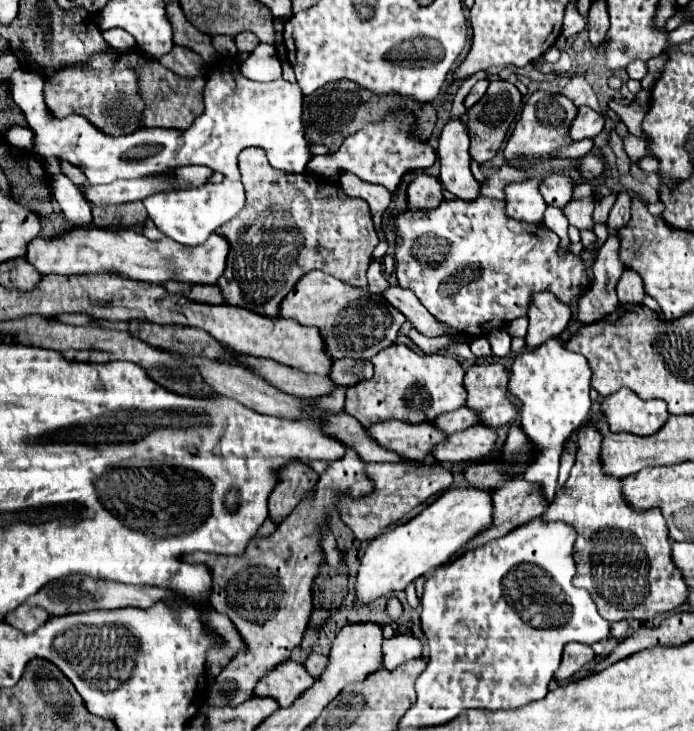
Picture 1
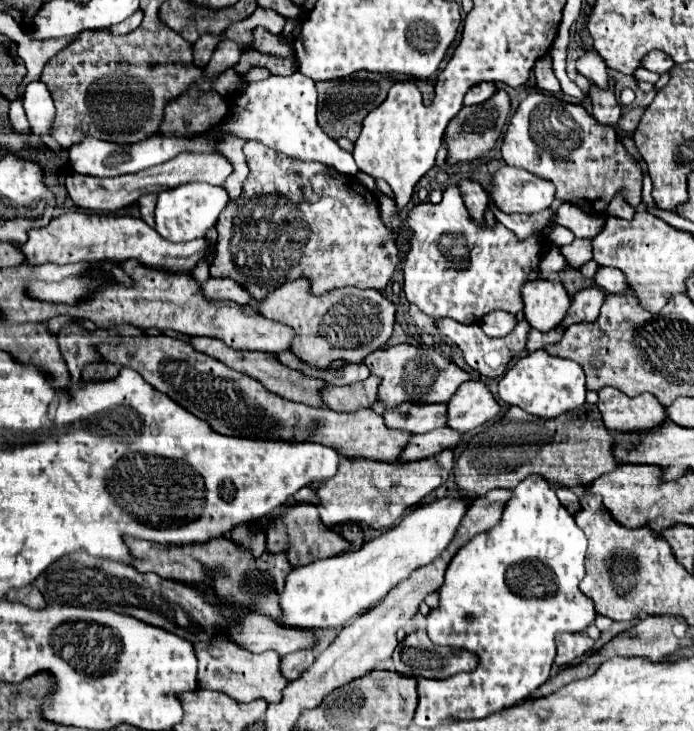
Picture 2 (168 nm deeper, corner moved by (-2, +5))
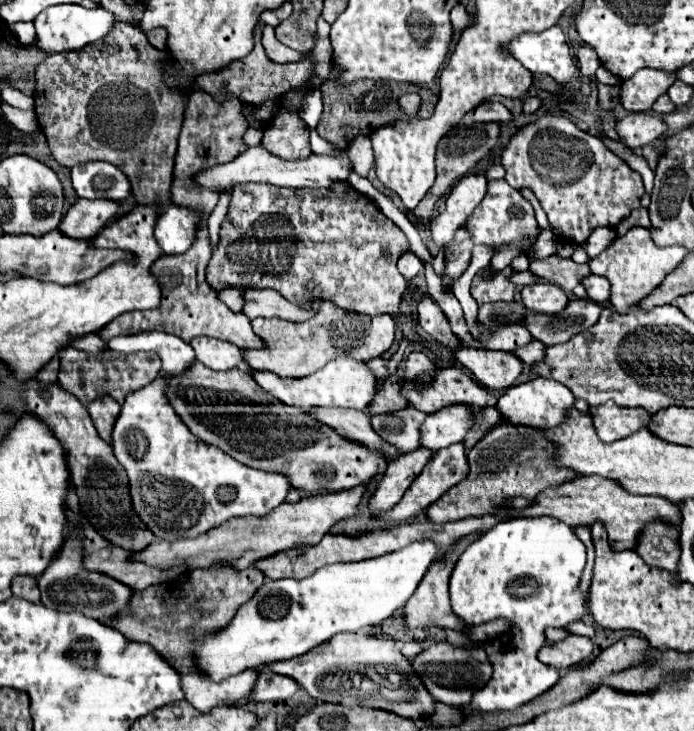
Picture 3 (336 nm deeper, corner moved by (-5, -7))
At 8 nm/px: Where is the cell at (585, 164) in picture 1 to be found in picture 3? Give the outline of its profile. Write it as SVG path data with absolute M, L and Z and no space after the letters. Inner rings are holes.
M544 114L536 122L522 126L510 138L508 146L502 152L502 166L506 170L506 182L510 182L512 188L516 190L520 190L522 186L530 188L540 200L548 216L548 222L556 230L556 234L576 244L582 244L592 232L592 228L596 226L612 226L612 228L618 226L622 218L626 218L632 210L640 208L640 198L644 196L642 176L636 170L632 170L624 160L620 160L616 154L612 154L598 136L592 136L580 130L564 114ZM560 150L564 150L564 154ZM556 178L564 182L566 180L572 180L572 182L558 184Z

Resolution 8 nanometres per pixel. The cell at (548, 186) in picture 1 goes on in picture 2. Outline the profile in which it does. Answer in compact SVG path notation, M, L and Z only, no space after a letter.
M501 166L491 176L489 200L501 212L541 212L553 202L555 188L527 170Z

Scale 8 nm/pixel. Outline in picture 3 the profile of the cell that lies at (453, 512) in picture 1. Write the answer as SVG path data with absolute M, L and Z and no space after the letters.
M418 540L386 556L324 566L304 580L266 580L222 632L206 634L196 642L198 666L210 680L218 682L248 668L262 672L268 662L306 654L338 632L378 626L408 602L436 554L438 548L432 540Z

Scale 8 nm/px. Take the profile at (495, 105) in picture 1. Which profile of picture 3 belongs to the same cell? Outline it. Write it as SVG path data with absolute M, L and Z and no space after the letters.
M488 122L488 124L472 124L472 126L466 126L466 124L458 124L446 138L440 140L438 144L438 152L436 152L436 170L438 170L438 176L436 176L436 182L434 186L428 190L428 194L420 200L418 208L412 210L412 214L416 218L432 218L432 210L434 210L434 202L446 194L462 176L466 176L466 172L470 168L474 168L484 156L490 154L490 150L496 146L500 138L500 124L494 124L494 122Z

